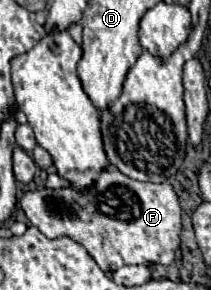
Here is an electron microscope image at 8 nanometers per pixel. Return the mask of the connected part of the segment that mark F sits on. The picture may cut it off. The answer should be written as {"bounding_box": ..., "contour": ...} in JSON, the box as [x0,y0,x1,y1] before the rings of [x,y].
{"bounding_box":[19,171,181,273],"contour":[[[103,171],[89,191],[35,189],[23,193],[19,205],[31,225],[51,239],[69,235],[85,245],[89,255],[105,273],[123,265],[171,265],[179,249],[181,205],[171,183],[143,183],[121,175],[121,171]]]}

